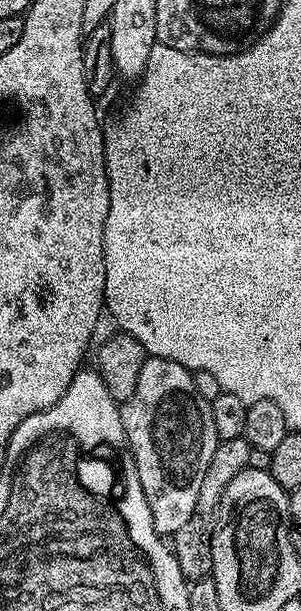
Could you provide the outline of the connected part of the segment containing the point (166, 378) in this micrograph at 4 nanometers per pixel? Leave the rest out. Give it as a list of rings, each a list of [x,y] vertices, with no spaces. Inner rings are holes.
[[[148,356],[138,374],[138,386],[134,386],[134,394],[123,401],[120,418],[128,439],[128,449],[132,452],[134,466],[138,470],[138,482],[142,482],[142,494],[146,494],[156,531],[161,537],[171,538],[197,515],[199,508],[196,507],[202,504],[202,482],[208,473],[216,445],[221,441],[220,435],[214,430],[212,405],[206,398],[202,398],[202,394],[198,394],[189,369],[178,362],[170,362],[170,358]]]

